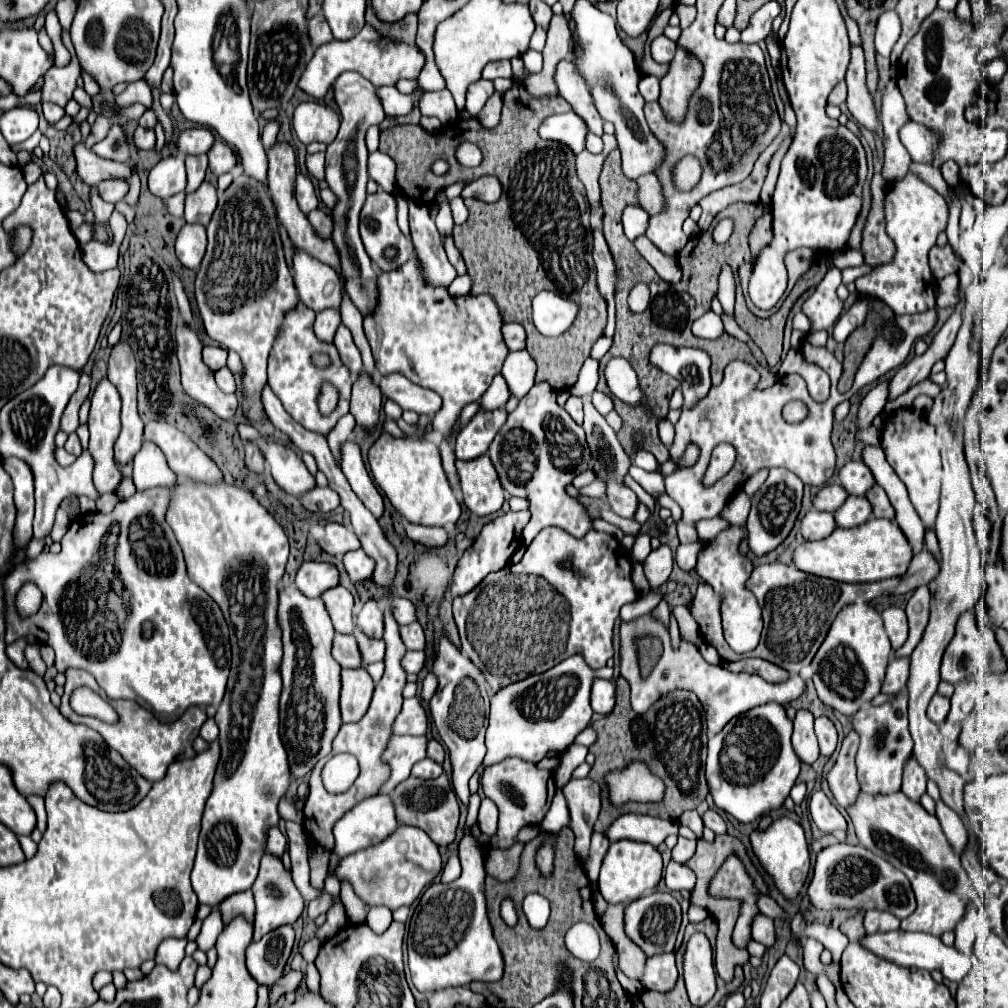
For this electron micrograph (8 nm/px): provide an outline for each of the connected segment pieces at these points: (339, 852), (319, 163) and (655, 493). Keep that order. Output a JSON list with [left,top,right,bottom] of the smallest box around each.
[[334,796,398,858],[306,154,324,180],[630,464,664,502]]

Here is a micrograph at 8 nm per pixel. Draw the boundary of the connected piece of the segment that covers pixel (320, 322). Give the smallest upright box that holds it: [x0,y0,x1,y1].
[314,312,340,342]

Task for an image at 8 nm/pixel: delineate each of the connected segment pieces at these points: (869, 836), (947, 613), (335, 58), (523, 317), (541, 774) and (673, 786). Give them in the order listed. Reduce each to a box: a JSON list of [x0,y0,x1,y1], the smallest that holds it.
[[848,792,974,936],[908,426,988,814],[298,26,424,98],[380,82,606,392],[480,758,554,848],[590,678,708,822]]

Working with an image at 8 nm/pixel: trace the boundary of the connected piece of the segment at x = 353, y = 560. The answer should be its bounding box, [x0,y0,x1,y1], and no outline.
[342,548,372,582]

